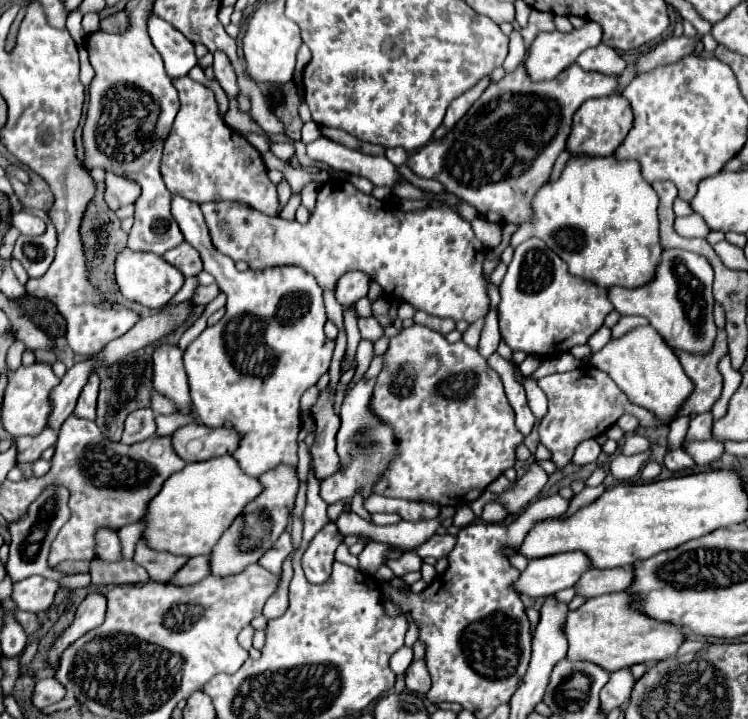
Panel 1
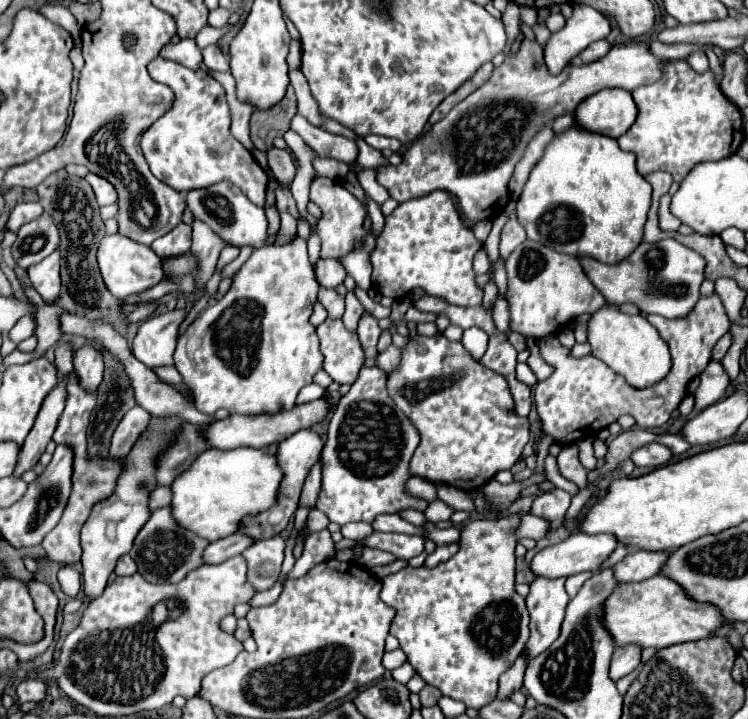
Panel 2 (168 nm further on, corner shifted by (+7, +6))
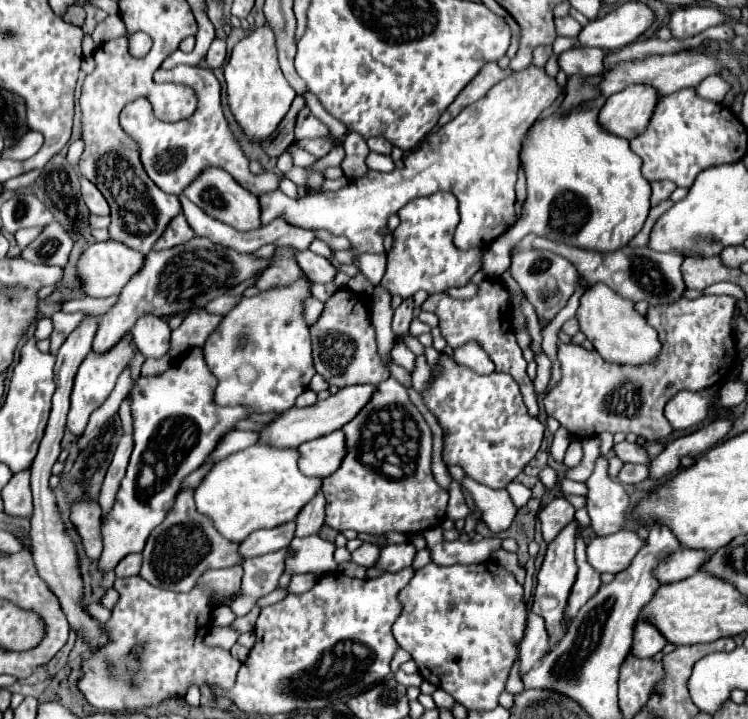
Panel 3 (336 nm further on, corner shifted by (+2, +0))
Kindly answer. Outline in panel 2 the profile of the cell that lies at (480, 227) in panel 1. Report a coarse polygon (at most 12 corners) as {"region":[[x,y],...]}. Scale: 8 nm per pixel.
{"region":[[577,124],[517,202],[529,240],[617,264],[643,240],[635,154]]}

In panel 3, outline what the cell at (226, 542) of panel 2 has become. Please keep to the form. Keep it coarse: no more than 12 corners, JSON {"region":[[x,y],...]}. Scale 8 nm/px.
{"region":[[294,522],[256,530],[238,544],[246,560],[286,548]]}

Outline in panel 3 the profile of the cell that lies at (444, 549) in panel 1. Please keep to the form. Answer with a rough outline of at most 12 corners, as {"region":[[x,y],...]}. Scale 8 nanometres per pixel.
{"region":[[412,542],[382,548],[378,568],[400,572],[412,566],[416,548]]}

